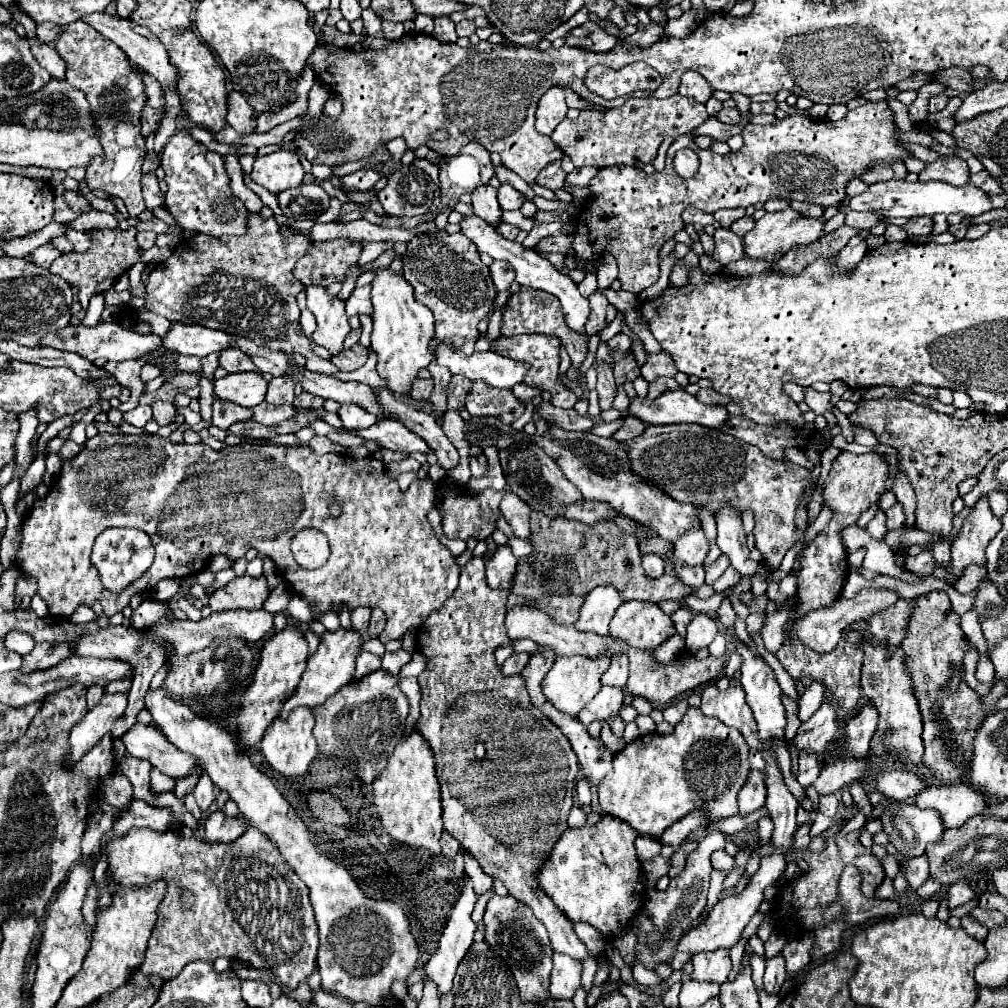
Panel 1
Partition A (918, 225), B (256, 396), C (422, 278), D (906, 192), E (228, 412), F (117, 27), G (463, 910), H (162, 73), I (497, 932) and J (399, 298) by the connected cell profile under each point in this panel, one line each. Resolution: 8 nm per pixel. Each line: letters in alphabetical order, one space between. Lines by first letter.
A
B
C
D
E
F H
G
I
J

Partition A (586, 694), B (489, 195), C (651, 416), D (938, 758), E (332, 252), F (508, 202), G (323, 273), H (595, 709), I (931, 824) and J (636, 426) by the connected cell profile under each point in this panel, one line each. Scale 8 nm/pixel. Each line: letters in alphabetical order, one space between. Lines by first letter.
A
B
C
D
E G
F
H
I
J

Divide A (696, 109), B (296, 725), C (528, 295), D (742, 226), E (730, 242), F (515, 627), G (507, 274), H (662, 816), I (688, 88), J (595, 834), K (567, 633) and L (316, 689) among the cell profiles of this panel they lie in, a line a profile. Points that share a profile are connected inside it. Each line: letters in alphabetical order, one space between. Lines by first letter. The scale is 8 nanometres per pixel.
A
B
C
D
E
F K
G
H
I
J
L

